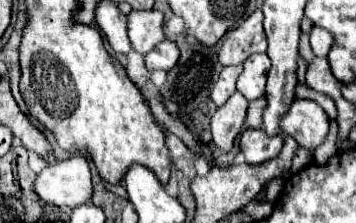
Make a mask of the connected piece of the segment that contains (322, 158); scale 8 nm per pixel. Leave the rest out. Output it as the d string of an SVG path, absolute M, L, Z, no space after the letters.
M336 120L330 121L328 135L322 145L314 151L314 159L317 164L325 164L337 152L336 140L338 135L338 125Z

